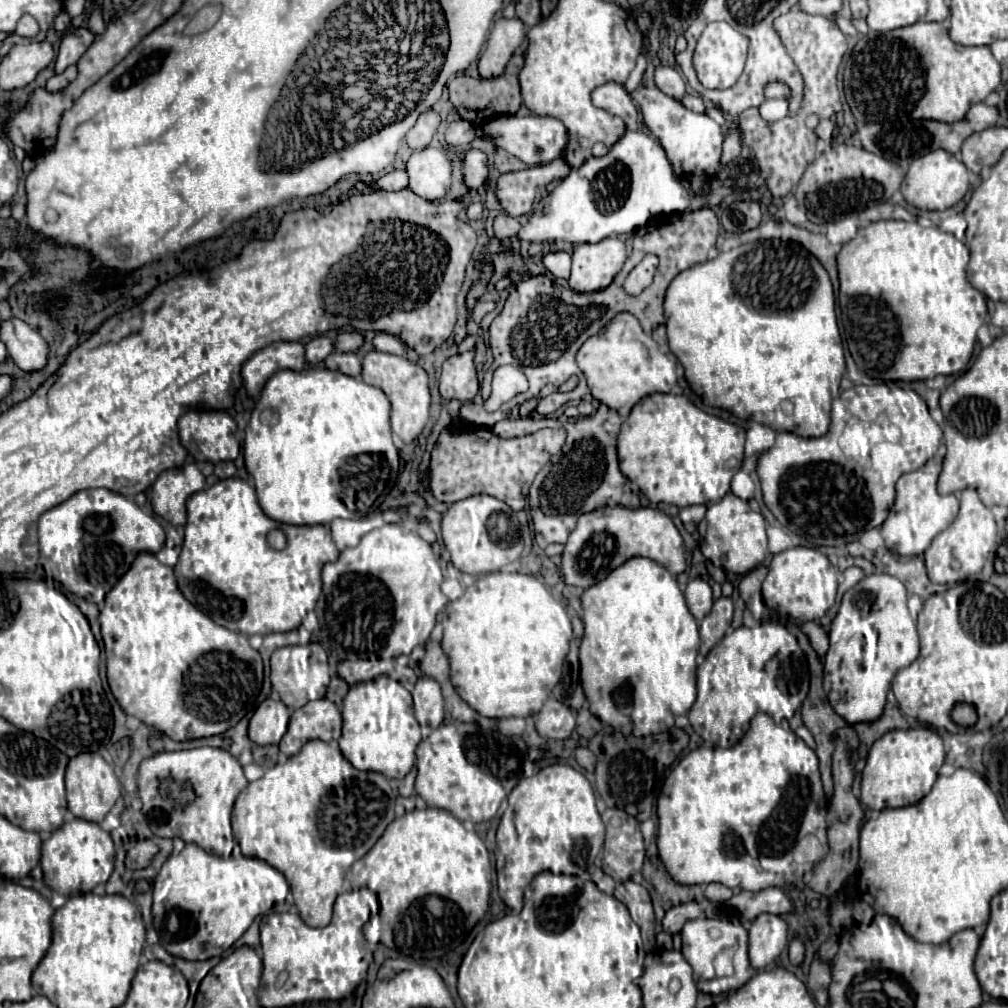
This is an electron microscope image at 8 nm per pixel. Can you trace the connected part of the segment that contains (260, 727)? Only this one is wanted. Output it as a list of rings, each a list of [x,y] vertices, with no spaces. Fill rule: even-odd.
[[[265,699],[249,721],[249,739],[257,745],[279,743],[287,731],[289,713],[279,699]]]

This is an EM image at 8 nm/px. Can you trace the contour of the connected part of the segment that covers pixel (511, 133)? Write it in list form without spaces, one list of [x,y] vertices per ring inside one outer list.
[[[529,115],[529,117],[497,117],[487,121],[483,127],[477,129],[477,137],[491,141],[495,147],[501,147],[509,151],[511,155],[519,157],[527,165],[541,165],[549,163],[553,159],[559,159],[565,145],[567,145],[567,129],[559,119],[553,117],[539,117],[539,115]]]

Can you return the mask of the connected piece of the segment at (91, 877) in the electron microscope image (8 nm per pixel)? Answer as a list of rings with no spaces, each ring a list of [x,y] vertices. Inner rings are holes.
[[[73,819],[61,825],[43,843],[43,855],[41,855],[43,881],[53,891],[65,897],[77,893],[89,893],[93,891],[95,885],[105,883],[113,873],[113,863],[115,863],[115,847],[111,835],[103,831],[97,823],[85,819]]]

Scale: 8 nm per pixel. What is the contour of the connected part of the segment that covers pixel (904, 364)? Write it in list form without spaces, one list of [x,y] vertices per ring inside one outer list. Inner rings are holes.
[[[970,194],[966,195],[956,206],[945,211],[927,212],[927,216],[917,216],[914,221],[907,223],[903,220],[881,220],[877,223],[869,223],[867,227],[861,227],[857,231],[857,237],[851,239],[849,243],[845,243],[837,255],[837,267],[839,267],[839,309],[841,309],[841,323],[843,323],[843,331],[845,331],[845,341],[849,347],[849,353],[853,355],[857,367],[867,373],[873,379],[881,379],[881,381],[921,381],[921,379],[929,379],[935,375],[953,375],[959,371],[965,371],[969,365],[969,359],[973,355],[973,347],[975,347],[975,339],[977,339],[977,331],[979,327],[985,323],[987,317],[987,305],[985,305],[985,295],[981,291],[977,291],[969,281],[967,281],[967,263],[969,263],[969,250],[971,261],[971,249],[967,249],[967,245],[959,239],[955,239],[951,233],[939,231],[937,225],[953,215],[963,215],[963,210],[970,199]]]

